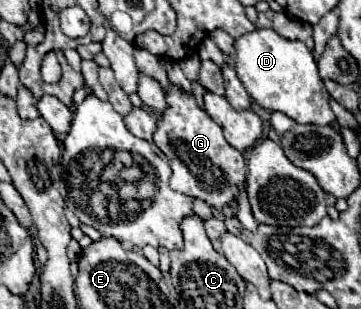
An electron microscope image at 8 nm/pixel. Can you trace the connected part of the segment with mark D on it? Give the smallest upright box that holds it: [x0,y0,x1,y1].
[233,28,335,126]

